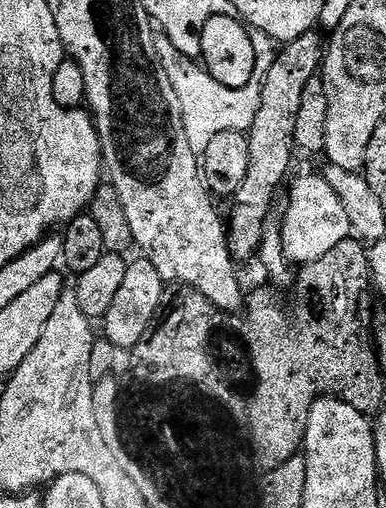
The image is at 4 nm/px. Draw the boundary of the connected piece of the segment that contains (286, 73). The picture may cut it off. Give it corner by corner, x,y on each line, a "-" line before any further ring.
316,30
295,38
279,52
266,79
261,93
261,106
255,122
247,132
249,139
249,168
241,189
233,197
233,209
227,221
227,244
231,258
238,264
255,259
260,245
263,244
264,233
269,226
267,217
271,213
277,186
285,179
293,153
295,154
295,135
297,114
301,110
302,94
305,86
316,78
322,68
325,54
324,36

